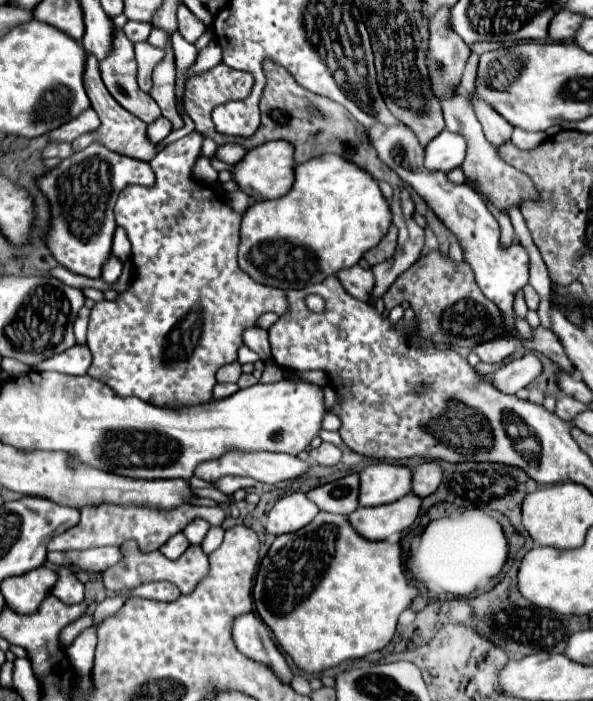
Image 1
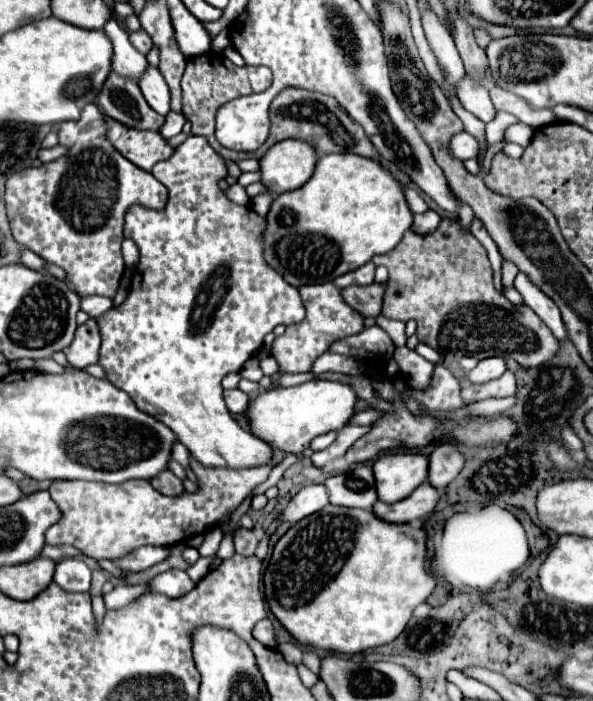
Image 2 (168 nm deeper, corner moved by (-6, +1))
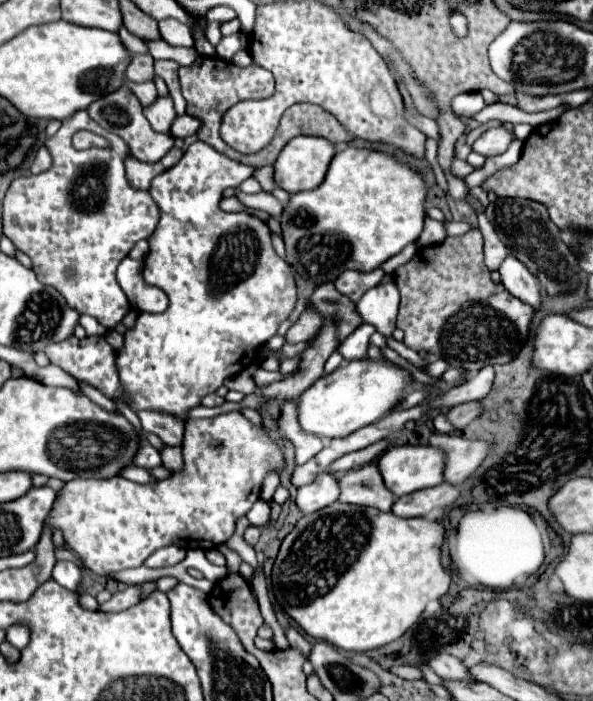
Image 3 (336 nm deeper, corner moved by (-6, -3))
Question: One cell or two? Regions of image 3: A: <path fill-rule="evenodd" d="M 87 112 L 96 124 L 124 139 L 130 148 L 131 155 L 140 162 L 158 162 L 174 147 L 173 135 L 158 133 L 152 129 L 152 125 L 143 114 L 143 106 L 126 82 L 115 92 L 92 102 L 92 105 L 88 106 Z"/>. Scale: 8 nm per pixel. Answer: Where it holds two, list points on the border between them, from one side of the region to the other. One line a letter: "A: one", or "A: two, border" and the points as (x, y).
A: one

